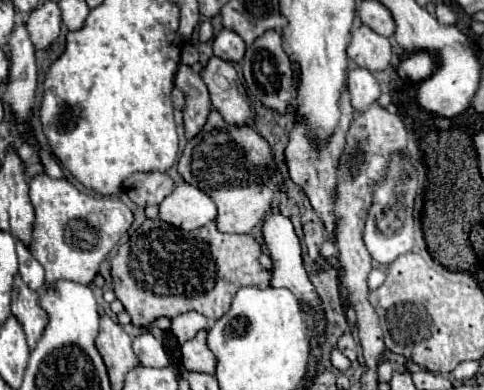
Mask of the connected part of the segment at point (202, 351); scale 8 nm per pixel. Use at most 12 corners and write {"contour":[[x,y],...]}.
{"contour":[[206,331],[182,345],[188,371],[214,373],[216,359],[206,345]]}

